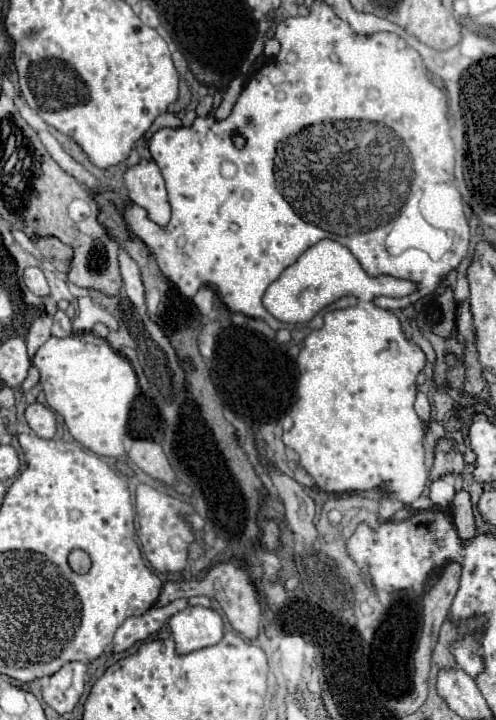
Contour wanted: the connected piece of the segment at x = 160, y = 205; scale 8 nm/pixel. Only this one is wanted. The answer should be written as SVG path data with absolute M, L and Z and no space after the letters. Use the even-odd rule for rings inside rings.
M140 160L136 166L130 166L124 172L124 182L128 188L128 196L138 206L148 210L148 216L164 226L170 218L170 206L166 198L164 178L152 160Z

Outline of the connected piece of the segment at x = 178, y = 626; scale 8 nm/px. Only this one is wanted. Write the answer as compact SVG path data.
M186 606L182 612L174 614L168 624L178 654L212 646L220 642L224 632L222 616L216 610L204 606Z

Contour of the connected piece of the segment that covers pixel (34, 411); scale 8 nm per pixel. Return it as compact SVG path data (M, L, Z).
M30 404L26 408L26 422L28 426L40 436L40 438L52 438L56 434L56 420L54 420L54 412L44 406L44 404Z

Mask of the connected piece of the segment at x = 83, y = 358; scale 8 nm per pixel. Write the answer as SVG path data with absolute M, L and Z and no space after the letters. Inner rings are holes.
M86 332L66 338L50 336L48 342L36 350L32 364L40 372L48 406L64 418L72 438L98 456L120 458L126 454L122 438L132 402L138 396L138 378L128 358L116 352L104 338L98 336L98 342L86 340Z

